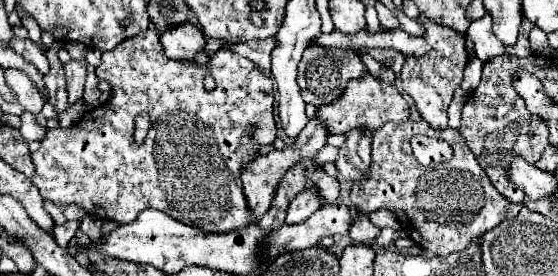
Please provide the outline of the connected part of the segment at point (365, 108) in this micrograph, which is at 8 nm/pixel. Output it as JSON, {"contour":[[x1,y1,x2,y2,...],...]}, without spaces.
{"contour":[[366,73,364,79,350,81,348,89,338,101,318,107,316,117,326,125,330,133,346,133,356,127,368,127,370,131,376,131,388,121,396,121,396,123,408,121,408,101,398,93,394,85]]}

